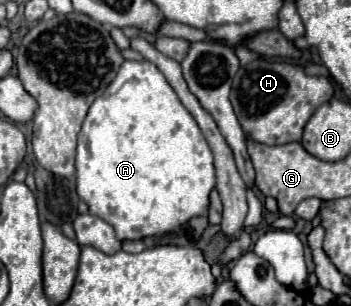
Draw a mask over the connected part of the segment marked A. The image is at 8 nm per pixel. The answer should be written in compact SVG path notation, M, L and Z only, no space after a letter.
M126 60L106 92L92 102L78 136L76 186L90 214L114 226L120 242L164 236L188 220L206 214L210 192L216 186L214 154L210 154L210 146L202 138L194 116L182 106L164 74L152 62Z

